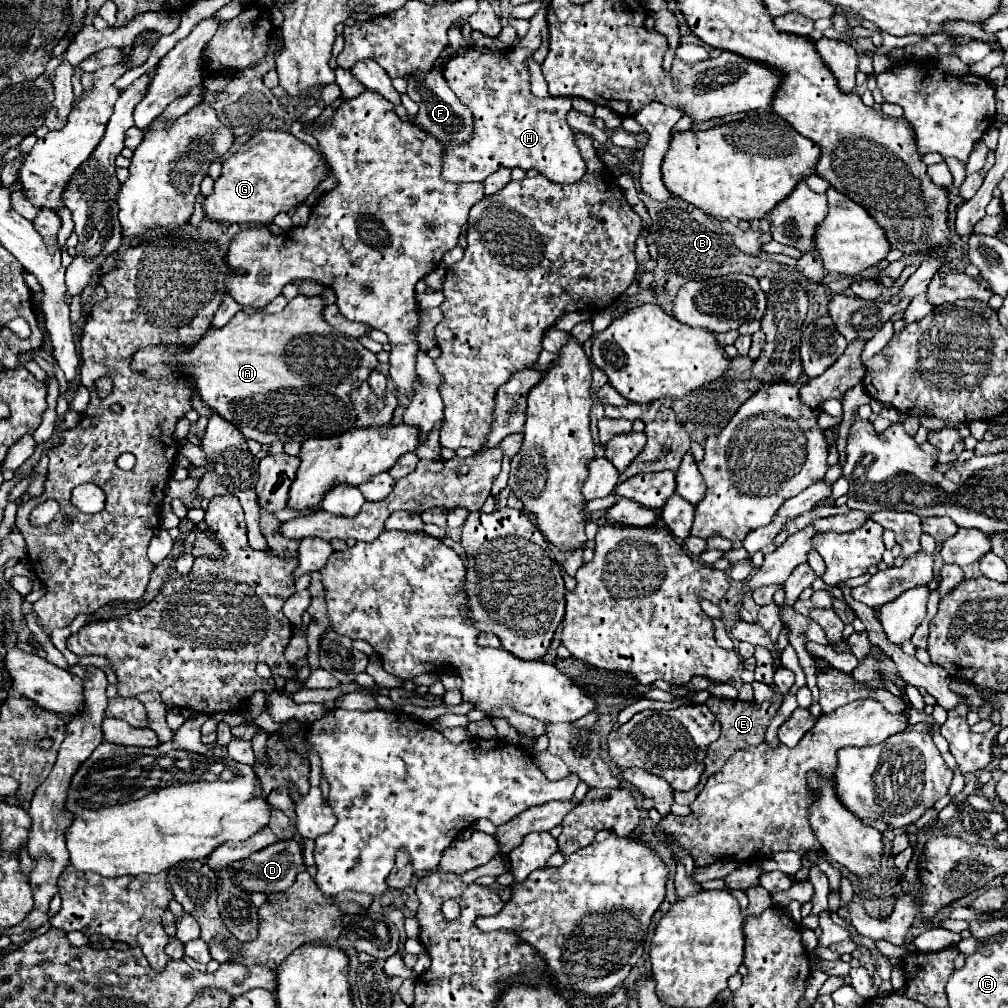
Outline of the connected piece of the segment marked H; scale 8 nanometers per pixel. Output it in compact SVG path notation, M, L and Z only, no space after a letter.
M536 13L530 19L528 33L514 49L492 53L470 47L464 55L456 55L444 65L444 77L450 89L470 107L474 119L470 155L466 155L468 161L448 163L448 171L444 171L450 183L484 181L500 167L538 169L554 183L578 183L586 175L586 163L566 123L572 99L538 99L530 91L528 59L532 59L532 53L540 47L542 27L546 27L546 13Z

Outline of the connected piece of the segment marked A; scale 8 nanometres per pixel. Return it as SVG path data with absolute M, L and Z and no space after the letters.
M296 295L286 307L284 311L280 313L252 313L252 315L246 315L244 311L236 313L224 327L220 329L214 329L210 327L206 331L206 335L202 335L194 347L180 347L180 345L156 345L156 347L142 347L142 351L136 351L136 355L132 357L132 369L134 371L140 371L142 375L146 375L146 379L168 379L168 381L186 381L200 397L206 405L210 405L210 409L214 409L220 417L228 419L234 427L238 427L244 437L248 439L254 439L262 445L270 445L274 443L276 439L282 441L282 443L288 443L288 441L296 441L296 443L302 443L306 439L314 439L314 437L332 437L332 435L342 435L344 431L350 431L354 421L356 421L356 411L352 409L350 405L350 393L354 389L358 389L360 385L360 365L362 365L362 381L368 379L370 371L378 367L376 363L376 355L372 351L368 351L366 347L362 347L358 343L358 339L354 337L348 337L348 335L342 335L338 331L334 331L324 319L322 319L322 309L324 309L324 303L320 297L304 297L304 295Z

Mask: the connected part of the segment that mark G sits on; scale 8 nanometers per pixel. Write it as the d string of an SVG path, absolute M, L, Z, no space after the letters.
M260 131L254 137L250 137L244 145L240 145L240 149L222 163L222 175L214 181L214 193L204 197L204 213L212 221L270 225L280 211L288 213L292 207L306 201L308 195L324 179L324 173L326 163L308 143L296 139L292 133L286 131Z

